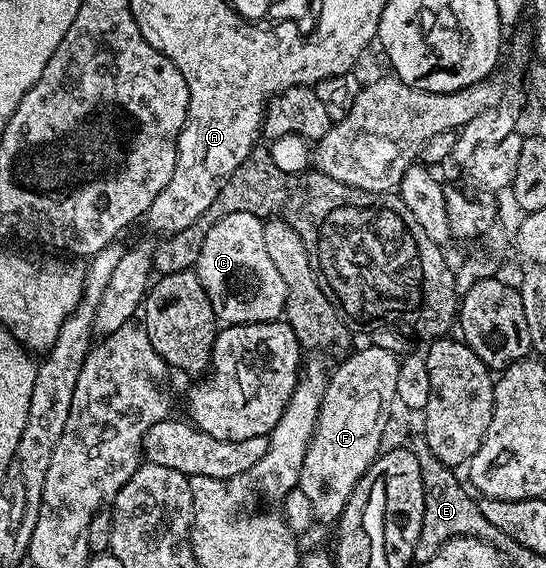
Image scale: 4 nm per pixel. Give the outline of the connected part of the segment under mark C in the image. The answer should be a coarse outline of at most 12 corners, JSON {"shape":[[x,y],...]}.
{"shape":[[263,218],[206,232],[196,272],[226,325],[276,321],[286,288]]}

